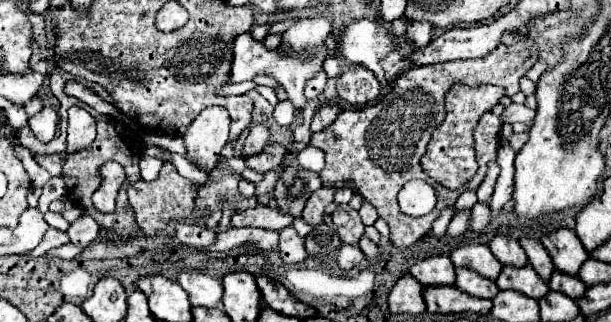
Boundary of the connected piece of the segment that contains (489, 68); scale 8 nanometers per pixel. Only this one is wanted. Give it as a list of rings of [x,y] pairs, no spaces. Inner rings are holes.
[[[511,32],[503,34],[495,52],[475,58],[475,60],[455,60],[443,62],[433,66],[409,68],[397,76],[393,88],[377,102],[367,104],[361,108],[343,110],[337,120],[319,134],[311,136],[311,146],[321,148],[325,152],[325,168],[319,172],[323,178],[323,186],[331,186],[335,182],[349,182],[353,188],[375,206],[379,218],[383,218],[391,230],[389,238],[395,246],[405,248],[417,242],[431,230],[431,224],[439,216],[445,206],[455,204],[463,190],[477,190],[485,178],[488,164],[497,158],[499,148],[499,132],[501,132],[501,118],[487,112],[479,120],[475,128],[475,153],[478,163],[476,174],[459,190],[445,190],[445,186],[435,184],[423,170],[421,170],[421,156],[427,150],[427,142],[431,140],[431,130],[445,120],[445,94],[453,84],[467,84],[467,86],[481,86],[481,84],[497,84],[505,90],[505,96],[513,96],[519,92],[519,80],[525,72],[537,62],[535,42],[525,34]],[[411,178],[427,180],[437,190],[437,206],[433,212],[421,218],[411,218],[403,214],[397,206],[397,192],[403,188],[405,182]]]

